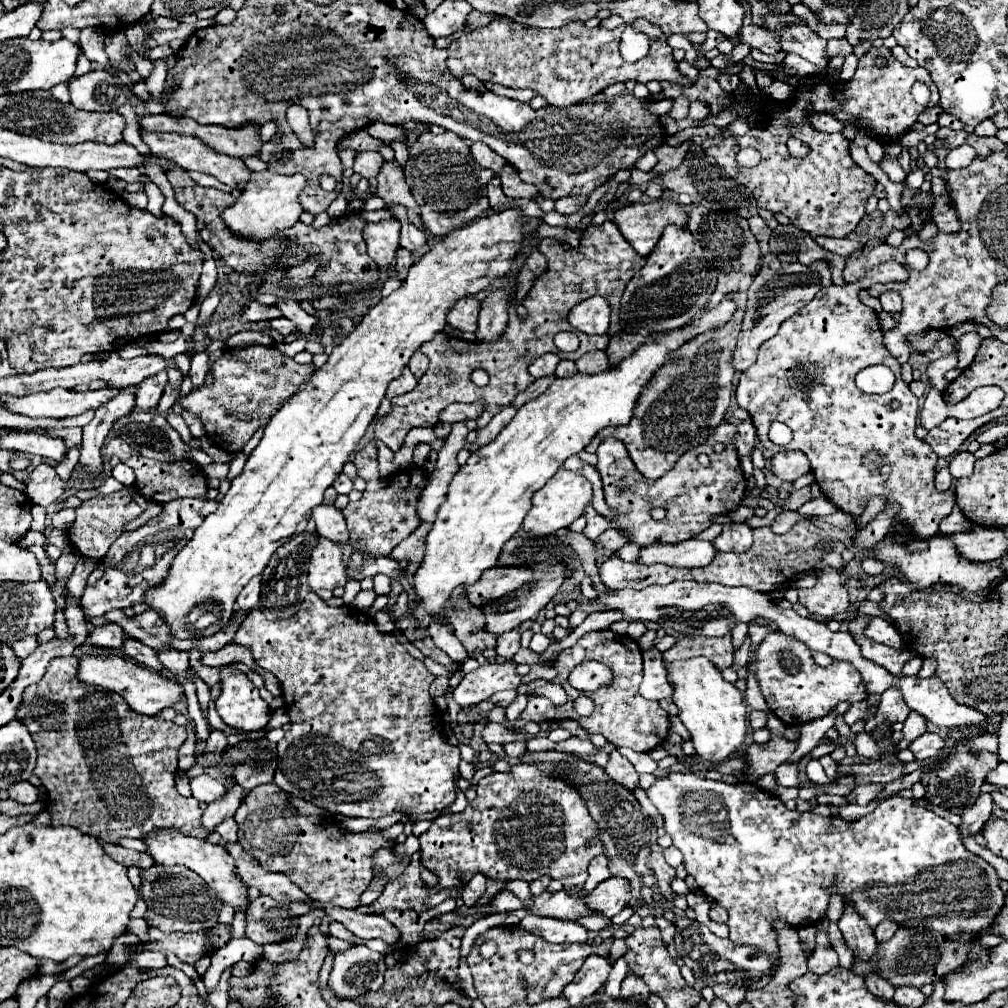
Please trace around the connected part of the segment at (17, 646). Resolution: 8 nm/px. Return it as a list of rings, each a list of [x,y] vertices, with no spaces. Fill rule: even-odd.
[[[25,636],[25,638],[21,638],[21,640],[17,640],[15,644],[13,644],[13,650],[15,650],[15,654],[23,660],[23,658],[27,658],[29,654],[31,654],[31,650],[35,650],[37,648],[37,636]]]

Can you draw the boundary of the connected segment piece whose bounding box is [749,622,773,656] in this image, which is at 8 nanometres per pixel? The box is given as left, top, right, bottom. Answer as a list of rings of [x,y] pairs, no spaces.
[[[751,622],[751,624],[749,624],[749,634],[751,634],[751,640],[753,640],[753,644],[751,644],[751,656],[753,656],[753,650],[759,646],[759,642],[761,642],[769,632],[773,632],[769,626],[761,626],[761,624],[757,624],[757,622]]]

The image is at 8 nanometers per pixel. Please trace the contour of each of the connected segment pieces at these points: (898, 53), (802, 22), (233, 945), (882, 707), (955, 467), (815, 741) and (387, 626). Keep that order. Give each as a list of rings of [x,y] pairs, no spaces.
[[[897,45],[891,50],[891,53],[899,60],[899,62],[907,67],[917,68],[919,66],[918,62],[911,58],[902,46]]]
[[[765,14],[763,26],[769,32],[777,32],[781,38],[781,50],[795,52],[801,58],[813,62],[817,66],[815,74],[825,74],[823,68],[823,48],[825,42],[817,36],[809,26],[807,20],[797,14]]]
[[[233,938],[223,948],[215,950],[211,956],[211,966],[203,974],[203,984],[207,990],[215,990],[219,984],[219,976],[225,968],[233,966],[239,960],[257,962],[263,956],[263,946],[255,944],[249,938]]]
[[[891,688],[891,690],[881,694],[879,708],[877,708],[876,714],[866,722],[864,731],[871,733],[884,720],[889,720],[889,722],[905,722],[907,712],[909,710],[907,710],[907,704],[903,702],[901,694],[895,688]]]
[[[967,450],[957,452],[957,454],[951,458],[951,462],[949,462],[951,476],[953,476],[955,480],[971,476],[971,474],[973,474],[973,464],[975,464],[975,456],[973,456],[971,452],[967,452]]]
[[[841,702],[841,704],[837,706],[837,710],[829,713],[834,715],[827,715],[803,724],[799,729],[800,738],[797,748],[786,762],[800,762],[803,760],[804,757],[819,744],[819,741],[825,737],[826,732],[834,726],[837,716],[843,716],[849,708],[851,708],[851,704]]]
[[[387,608],[375,614],[375,624],[377,624],[377,628],[379,628],[379,632],[381,632],[381,634],[391,632],[391,616],[389,616]]]

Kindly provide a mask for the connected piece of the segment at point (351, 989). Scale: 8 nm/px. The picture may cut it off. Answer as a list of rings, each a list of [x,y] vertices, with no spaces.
[[[355,944],[335,954],[329,988],[337,998],[357,1000],[361,994],[383,986],[385,970],[383,954],[369,950],[365,944]]]

